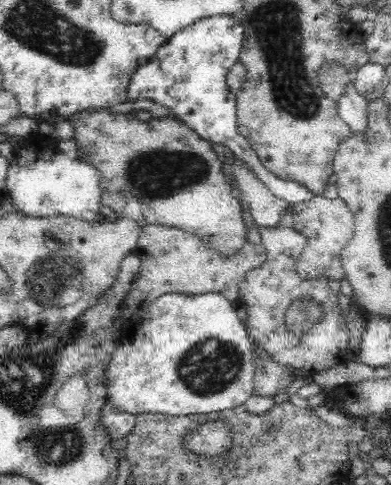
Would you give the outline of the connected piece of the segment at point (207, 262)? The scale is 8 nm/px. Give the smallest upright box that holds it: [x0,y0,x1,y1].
[120,175,266,329]

